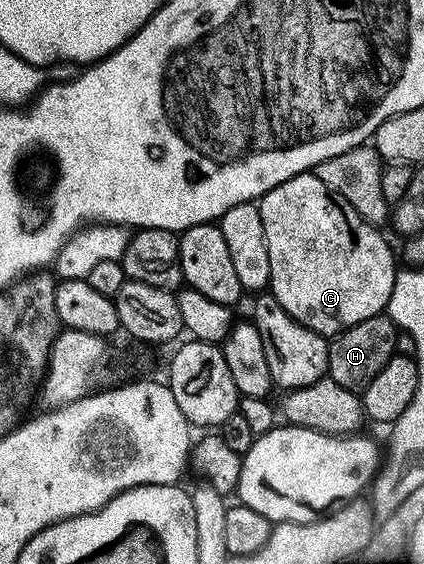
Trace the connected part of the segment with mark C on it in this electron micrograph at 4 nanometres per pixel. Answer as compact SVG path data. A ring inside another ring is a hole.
M313 171L302 172L299 176L288 178L288 182L280 182L280 186L265 192L257 201L257 205L260 210L260 219L264 221L264 238L268 242L268 263L272 266L269 295L274 296L276 302L280 302L280 306L284 306L284 310L288 310L288 314L292 314L292 318L296 318L296 322L308 326L308 330L318 332L324 337L333 338L345 328L356 326L356 322L364 322L364 318L380 316L386 312L386 303L392 298L392 290L394 289L395 249L393 252L389 242L378 233L381 231L364 218L360 218L360 214L356 214L356 210L352 210L352 206L348 206L348 202L344 202L344 198L340 198L340 194L328 190L328 186L324 186L324 182L320 182L320 178L314 175Z

